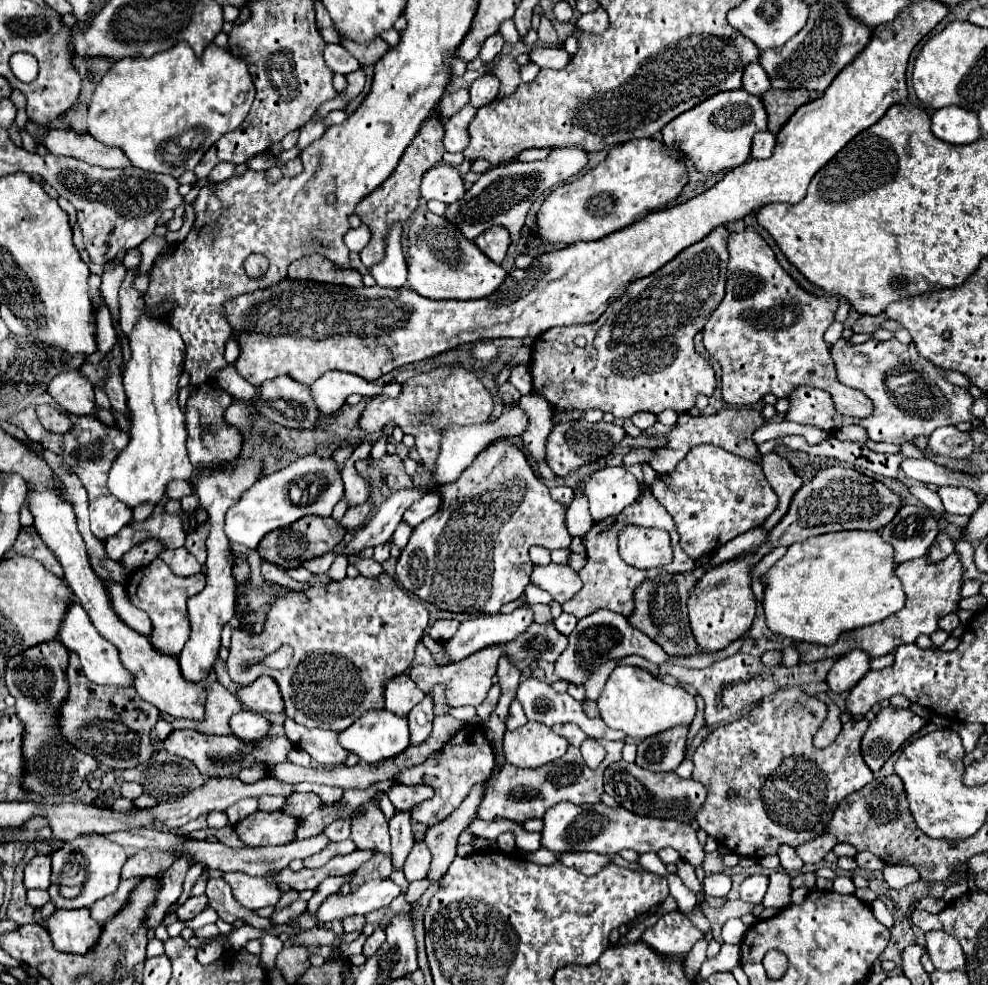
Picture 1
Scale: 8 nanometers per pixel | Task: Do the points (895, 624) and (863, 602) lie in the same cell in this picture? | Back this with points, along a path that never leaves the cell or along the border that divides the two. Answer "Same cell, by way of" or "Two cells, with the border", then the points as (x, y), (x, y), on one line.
Two cells, with the border (854, 629), (874, 625), (874, 623), (888, 619), (890, 615), (894, 615), (894, 613), (898, 613), (898, 611), (904, 608), (907, 599)

